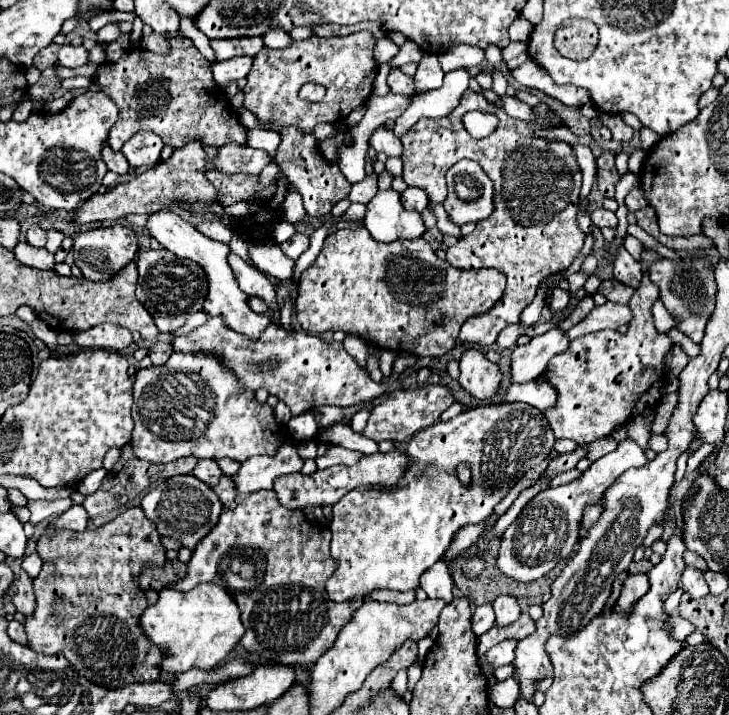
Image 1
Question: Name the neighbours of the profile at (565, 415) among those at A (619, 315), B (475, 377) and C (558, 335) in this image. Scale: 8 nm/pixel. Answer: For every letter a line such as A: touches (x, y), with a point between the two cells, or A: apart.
A: touches (593, 332)
B: apart
C: touches (553, 356)

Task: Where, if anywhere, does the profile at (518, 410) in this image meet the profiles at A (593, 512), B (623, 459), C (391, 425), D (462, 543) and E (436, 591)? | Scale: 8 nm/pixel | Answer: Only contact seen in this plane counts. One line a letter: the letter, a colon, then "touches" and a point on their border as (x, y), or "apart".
A: apart
B: apart
C: touches (422, 428)
D: touches (456, 533)
E: touches (426, 570)

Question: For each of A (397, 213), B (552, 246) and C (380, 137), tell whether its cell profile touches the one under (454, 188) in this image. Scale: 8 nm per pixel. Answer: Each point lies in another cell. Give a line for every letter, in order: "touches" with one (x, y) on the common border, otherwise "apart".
A: apart
B: touches (484, 172)
C: apart

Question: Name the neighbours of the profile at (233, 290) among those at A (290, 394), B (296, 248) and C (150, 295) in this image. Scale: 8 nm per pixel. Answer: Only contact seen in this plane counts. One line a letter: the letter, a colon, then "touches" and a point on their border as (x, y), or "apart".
A: touches (239, 332)
B: apart
C: touches (198, 266)

